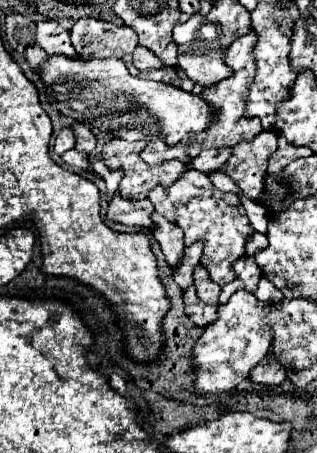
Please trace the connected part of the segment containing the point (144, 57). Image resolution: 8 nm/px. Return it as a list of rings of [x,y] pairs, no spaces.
[[[138,45],[134,51],[134,65],[138,69],[150,69],[150,67],[162,67],[162,61],[158,57],[154,57],[154,53],[150,53],[146,47]]]

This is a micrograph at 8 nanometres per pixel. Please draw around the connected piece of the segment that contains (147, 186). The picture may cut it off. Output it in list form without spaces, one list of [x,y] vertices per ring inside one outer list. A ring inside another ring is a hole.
[[[112,139],[104,145],[102,161],[110,169],[122,169],[124,179],[120,183],[120,195],[134,199],[146,199],[156,185],[172,185],[188,169],[182,161],[166,161],[162,167],[150,167],[142,161],[140,151],[146,141],[128,143],[124,139]]]

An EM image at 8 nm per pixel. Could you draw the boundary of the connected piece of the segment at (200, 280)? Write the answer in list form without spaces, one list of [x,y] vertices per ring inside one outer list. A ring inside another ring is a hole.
[[[196,265],[196,269],[194,269],[194,287],[196,287],[198,297],[204,303],[210,303],[210,305],[216,305],[218,303],[220,287],[210,279],[208,271],[202,265]]]

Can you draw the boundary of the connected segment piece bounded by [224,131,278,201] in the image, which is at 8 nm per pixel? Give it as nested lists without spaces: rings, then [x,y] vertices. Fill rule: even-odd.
[[[262,131],[254,141],[238,143],[224,165],[224,173],[230,175],[240,191],[252,201],[256,201],[264,189],[266,167],[270,155],[276,151],[276,141],[276,133]]]

